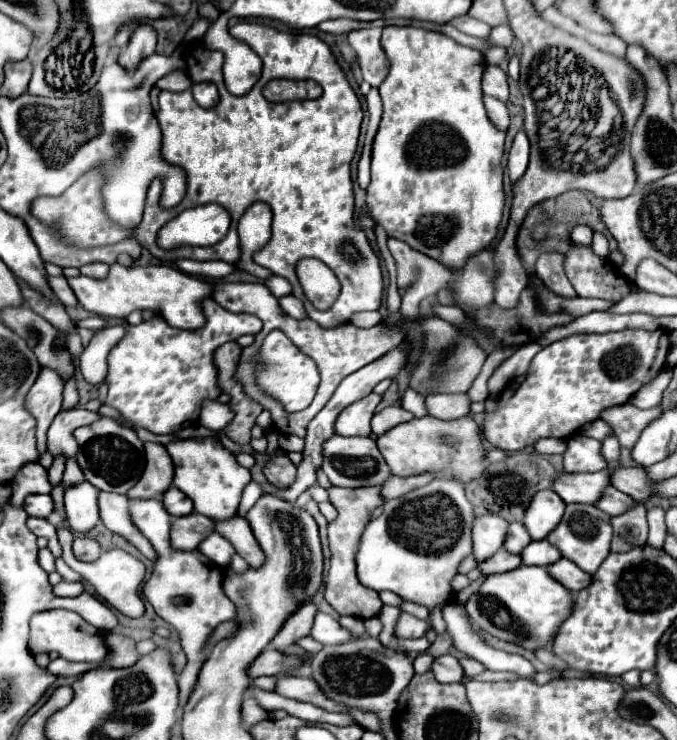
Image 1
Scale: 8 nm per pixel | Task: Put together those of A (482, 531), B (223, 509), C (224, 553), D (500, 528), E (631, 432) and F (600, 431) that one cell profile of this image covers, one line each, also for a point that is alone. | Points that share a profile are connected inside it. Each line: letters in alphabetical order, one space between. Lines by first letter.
A D
B
C
E
F

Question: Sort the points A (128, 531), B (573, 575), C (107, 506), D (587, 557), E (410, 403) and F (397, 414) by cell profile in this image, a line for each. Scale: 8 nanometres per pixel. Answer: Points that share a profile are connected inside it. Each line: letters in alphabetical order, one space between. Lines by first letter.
A C
B
D
E
F

